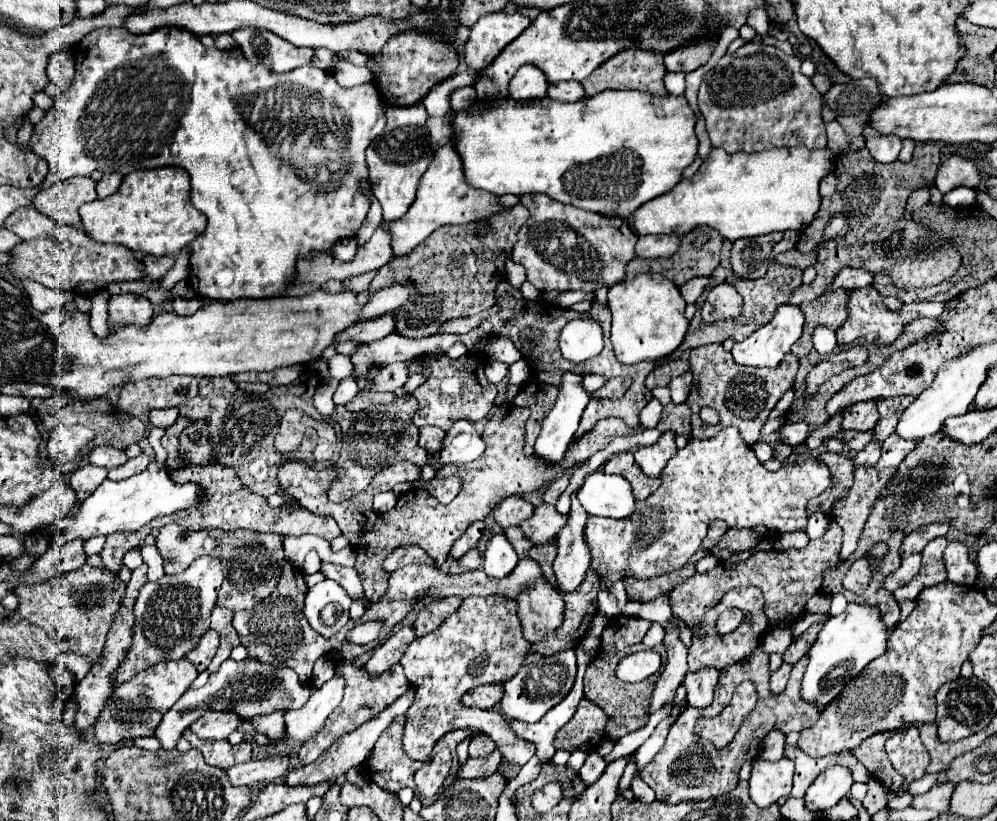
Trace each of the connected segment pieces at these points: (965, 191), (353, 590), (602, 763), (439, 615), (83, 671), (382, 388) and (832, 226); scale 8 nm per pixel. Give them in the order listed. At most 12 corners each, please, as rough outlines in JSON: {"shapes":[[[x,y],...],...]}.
{"shapes":[[[958,186],[944,194],[952,208],[968,208],[976,202],[976,190]],[[322,564],[326,578],[336,580],[352,600],[366,608],[358,572],[346,566]],[[590,750],[580,778],[590,786],[602,776],[606,760]],[[460,596],[434,598],[414,622],[416,636],[436,630],[462,604]],[[74,652],[58,654],[58,668],[66,668],[76,684],[88,674],[92,662]],[[404,362],[390,364],[374,378],[378,392],[394,392],[408,380]],[[844,214],[828,220],[826,234],[840,238],[848,232],[848,220]]]}

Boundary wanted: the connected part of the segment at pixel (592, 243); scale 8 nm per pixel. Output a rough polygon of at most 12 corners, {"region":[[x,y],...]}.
{"region":[[526,194],[512,260],[540,292],[624,280],[626,220]]}

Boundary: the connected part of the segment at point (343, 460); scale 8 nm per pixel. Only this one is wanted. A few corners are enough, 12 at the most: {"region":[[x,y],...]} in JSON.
{"region":[[412,394],[348,412],[332,502],[356,496],[380,468],[426,464]]}

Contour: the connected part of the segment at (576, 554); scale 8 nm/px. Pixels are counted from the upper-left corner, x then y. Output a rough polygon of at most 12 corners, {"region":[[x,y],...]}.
{"region":[[576,492],[556,538],[554,574],[562,592],[576,590],[590,566],[584,538],[588,512]]}

